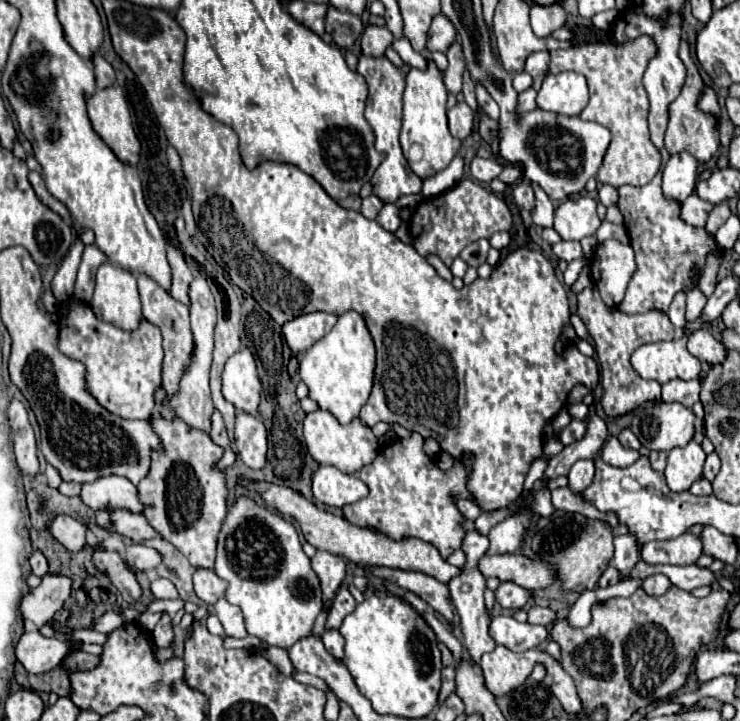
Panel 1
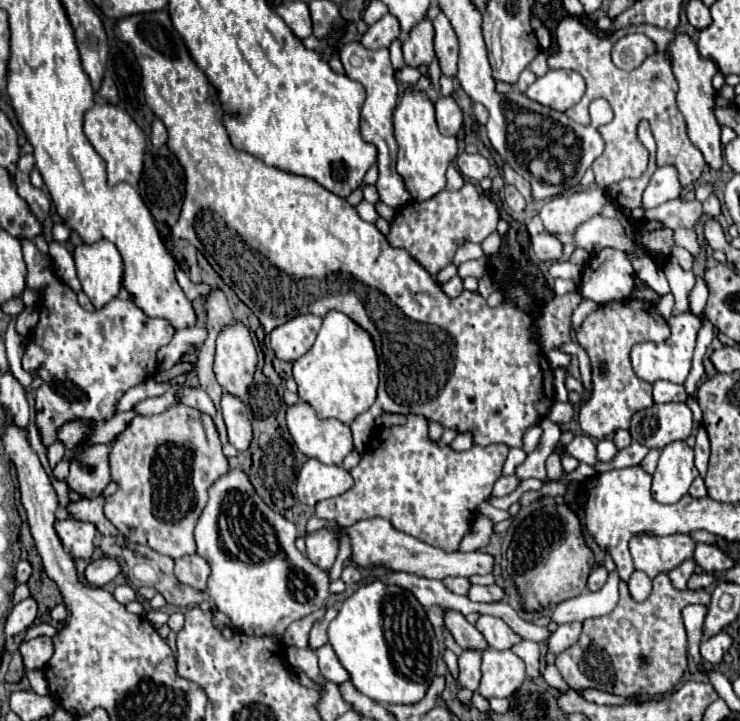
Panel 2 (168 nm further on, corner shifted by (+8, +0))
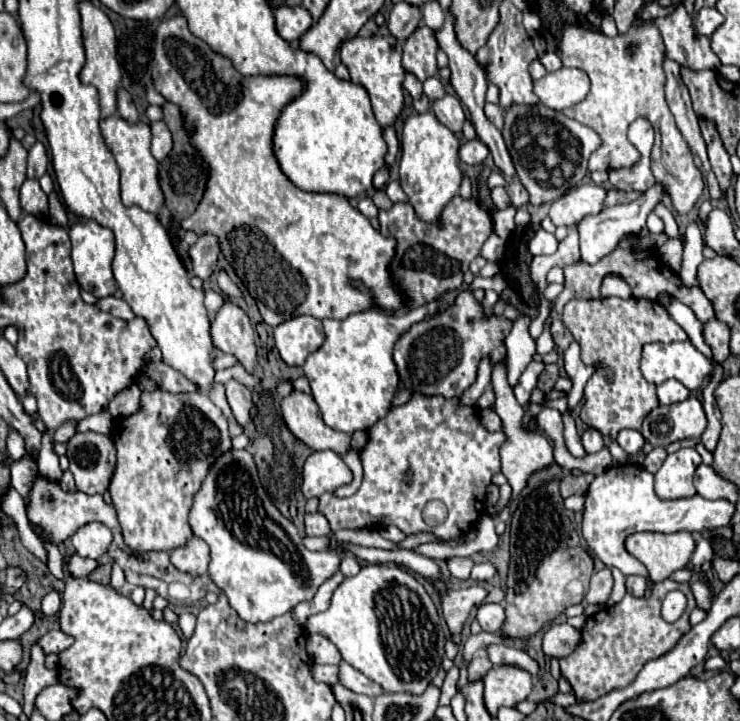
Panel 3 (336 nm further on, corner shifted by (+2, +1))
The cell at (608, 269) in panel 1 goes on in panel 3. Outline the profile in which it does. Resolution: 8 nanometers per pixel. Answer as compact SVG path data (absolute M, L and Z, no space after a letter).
M607 274L601 284L601 296L603 298L609 298L609 296L631 298L633 292L631 292L631 286L619 274Z

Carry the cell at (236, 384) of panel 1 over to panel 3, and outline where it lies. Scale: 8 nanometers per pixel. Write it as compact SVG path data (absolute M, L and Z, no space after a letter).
M231 302L223 304L215 322L211 324L211 338L221 352L235 356L237 362L249 374L255 372L257 364L255 330L251 326L251 320L239 306Z

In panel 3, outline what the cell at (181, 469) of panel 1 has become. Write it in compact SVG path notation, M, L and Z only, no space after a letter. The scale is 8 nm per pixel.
M167 390L143 392L141 408L129 418L119 418L113 422L113 440L117 448L117 468L111 478L111 500L123 530L123 540L131 550L151 552L163 550L171 552L185 546L191 538L189 512L193 498L199 492L209 468L215 460L231 450L231 438L227 432L227 420L221 410L209 400L207 394L169 394Z

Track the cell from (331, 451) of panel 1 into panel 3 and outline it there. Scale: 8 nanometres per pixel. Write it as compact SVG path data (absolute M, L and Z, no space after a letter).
M295 392L281 402L281 416L289 430L311 450L333 450L343 456L351 450L351 434L329 428L311 394Z

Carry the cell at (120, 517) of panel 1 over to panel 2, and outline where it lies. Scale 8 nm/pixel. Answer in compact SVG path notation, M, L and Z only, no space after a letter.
M81 497L79 501L69 501L63 507L65 515L69 519L75 521L89 521L93 523L101 535L119 535L119 531L109 523L109 519L103 515L103 497L95 497L95 499L87 499Z

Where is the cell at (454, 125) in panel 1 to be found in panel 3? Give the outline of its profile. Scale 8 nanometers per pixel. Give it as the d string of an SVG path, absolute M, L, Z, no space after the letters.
M445 94L443 98L433 102L431 110L435 112L437 120L443 126L447 126L451 132L461 132L461 128L465 124L465 110L463 110L463 104L459 102L457 96Z

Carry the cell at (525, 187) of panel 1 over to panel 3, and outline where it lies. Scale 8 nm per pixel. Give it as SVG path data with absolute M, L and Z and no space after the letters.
M519 180L509 182L509 184L507 184L507 190L509 190L509 196L511 196L511 204L513 204L515 208L521 208L521 206L525 206L525 204L529 202L529 194L527 194L527 190L521 186Z

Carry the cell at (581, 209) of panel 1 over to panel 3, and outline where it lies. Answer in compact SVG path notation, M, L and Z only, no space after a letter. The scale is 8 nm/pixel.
M583 184L569 190L563 198L555 200L549 210L549 218L555 226L579 224L585 216L599 214L605 206L607 190L597 184Z

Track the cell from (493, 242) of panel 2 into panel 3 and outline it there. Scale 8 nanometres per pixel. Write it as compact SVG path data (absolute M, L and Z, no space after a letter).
M509 206L509 208L499 210L499 212L495 212L495 214L493 214L493 226L495 226L497 236L507 238L507 236L509 236L509 232L515 228L515 224L513 224L515 210L517 210L515 206Z

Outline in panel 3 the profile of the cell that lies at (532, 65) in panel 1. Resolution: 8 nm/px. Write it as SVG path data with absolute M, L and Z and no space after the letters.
M543 52L543 54L539 56L539 60L541 60L541 64L545 66L547 72L555 72L555 70L559 70L559 68L563 66L561 60L559 60L559 56L557 56L555 52Z

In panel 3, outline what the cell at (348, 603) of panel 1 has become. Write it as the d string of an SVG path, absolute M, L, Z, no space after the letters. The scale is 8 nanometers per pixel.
M309 634L307 636L307 652L317 664L337 664L341 660L339 650L335 644L325 638L323 634Z

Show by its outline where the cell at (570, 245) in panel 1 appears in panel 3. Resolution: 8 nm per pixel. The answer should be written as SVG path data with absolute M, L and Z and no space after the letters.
M543 228L541 230L537 230L537 234L531 238L531 242L529 242L529 252L533 254L533 256L539 256L539 254L555 254L557 252L557 240L555 240L555 236L553 234L549 234L549 232L545 232Z

